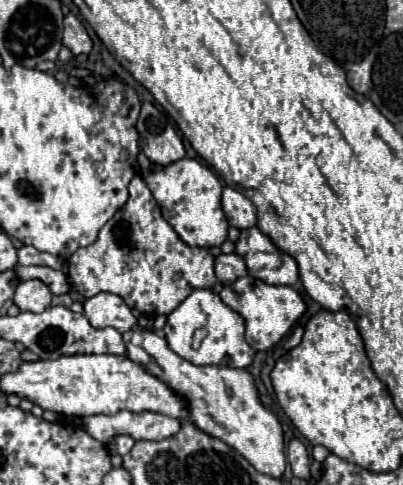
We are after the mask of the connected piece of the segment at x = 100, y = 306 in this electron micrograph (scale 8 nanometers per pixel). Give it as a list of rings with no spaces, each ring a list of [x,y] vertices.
[[[98,293],[86,299],[84,315],[92,327],[114,327],[120,333],[126,333],[136,325],[130,307],[114,293]]]

